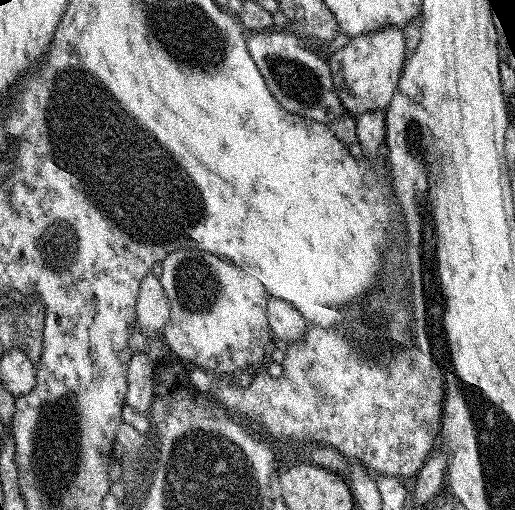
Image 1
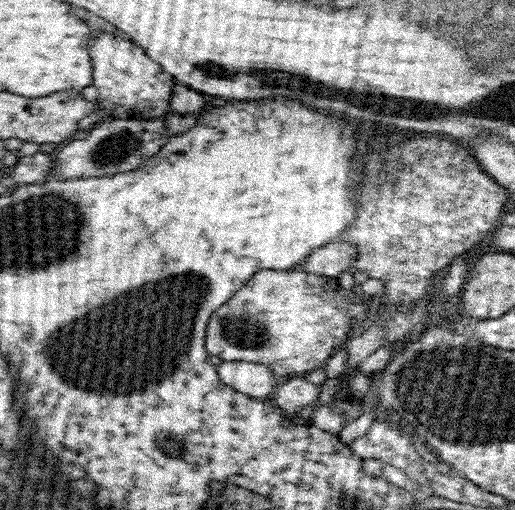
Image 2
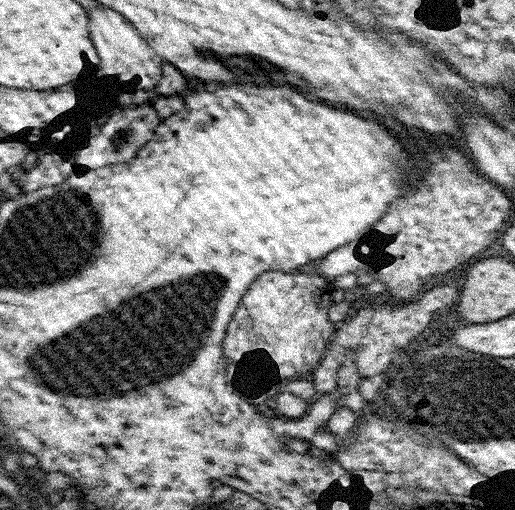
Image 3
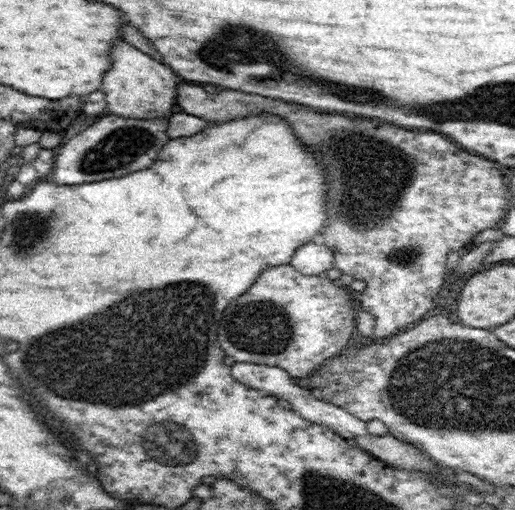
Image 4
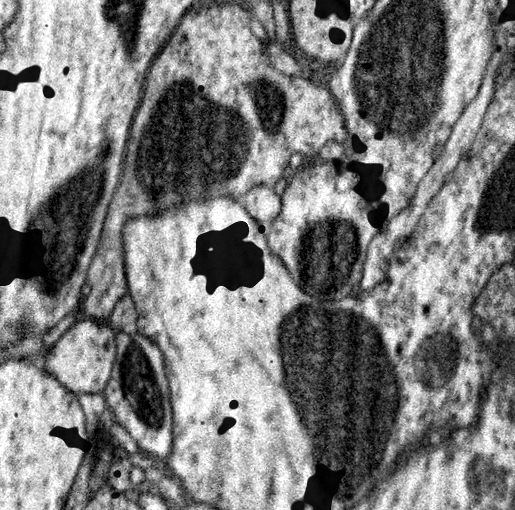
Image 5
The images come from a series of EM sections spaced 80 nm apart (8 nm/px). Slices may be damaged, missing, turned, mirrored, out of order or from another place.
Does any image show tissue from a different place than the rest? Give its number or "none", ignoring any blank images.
none

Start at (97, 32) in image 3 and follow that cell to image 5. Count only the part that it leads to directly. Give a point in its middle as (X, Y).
(83, 359)

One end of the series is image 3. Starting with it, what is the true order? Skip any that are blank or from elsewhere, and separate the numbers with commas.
3, 2, 1, 4, 5

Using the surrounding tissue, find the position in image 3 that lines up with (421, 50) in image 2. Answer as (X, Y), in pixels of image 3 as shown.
(415, 48)

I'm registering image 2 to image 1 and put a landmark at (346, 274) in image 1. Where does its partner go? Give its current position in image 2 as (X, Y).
(308, 174)

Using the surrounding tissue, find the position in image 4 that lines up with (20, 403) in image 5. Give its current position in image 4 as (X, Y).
(89, 31)

